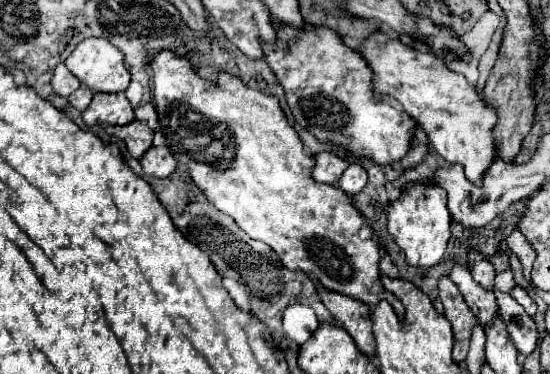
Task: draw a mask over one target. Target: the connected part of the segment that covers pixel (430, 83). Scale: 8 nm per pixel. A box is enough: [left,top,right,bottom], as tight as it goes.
[358,32,496,186]

